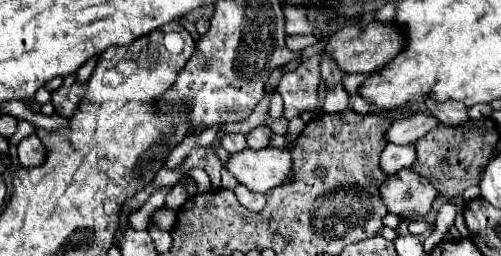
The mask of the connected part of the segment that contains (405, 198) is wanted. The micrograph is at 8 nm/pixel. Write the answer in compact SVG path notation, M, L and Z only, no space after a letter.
M410 169L398 171L380 185L380 197L386 203L388 213L400 217L400 221L424 219L436 199L434 187Z

